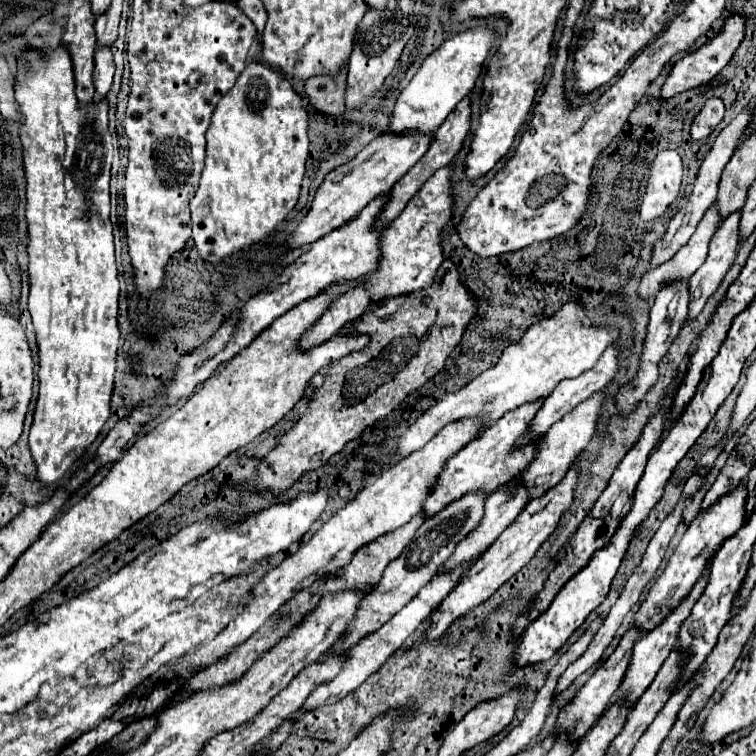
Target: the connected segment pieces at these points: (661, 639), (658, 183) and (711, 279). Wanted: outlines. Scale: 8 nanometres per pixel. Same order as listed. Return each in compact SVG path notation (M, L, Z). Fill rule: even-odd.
M712 559L708 561L708 567L704 569L704 579L700 579L700 583L696 583L696 587L692 587L692 595L688 595L688 599L684 599L684 607L680 607L680 611L672 611L672 615L668 615L668 619L664 619L664 623L660 623L660 627L656 627L656 631L648 631L648 635L644 635L636 647L634 647L634 655L632 655L632 661L630 661L630 667L628 667L628 673L618 689L618 695L616 697L628 697L632 701L636 701L646 689L648 685L654 681L656 673L660 671L662 663L666 661L666 657L670 655L670 651L676 647L676 639L678 639L678 633L680 633L680 623L682 619L686 619L692 611L692 607L696 605L696 599L700 599L700 595L704 593L704 583L708 583L708 571L710 571L710 563Z
M675 150L657 154L650 165L646 191L640 205L640 218L644 223L654 221L666 213L670 203L678 197L682 183L682 157Z
M740 211L728 215L716 235L710 241L710 253L704 265L690 277L690 311L688 319L694 319L706 299L716 291L726 271L732 267L732 259L736 259L736 247L740 245Z

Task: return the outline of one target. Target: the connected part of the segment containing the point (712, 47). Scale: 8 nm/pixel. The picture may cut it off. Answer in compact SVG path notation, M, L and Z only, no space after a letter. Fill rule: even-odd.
M734 15L734 17L726 19L726 25L724 25L724 29L722 29L720 35L716 35L710 43L702 45L698 51L688 53L686 57L678 59L678 61L674 63L674 67L672 67L672 71L670 71L670 75L668 75L666 83L664 83L664 87L662 87L660 97L662 97L662 99L670 99L672 95L676 95L676 93L680 93L680 91L706 85L712 77L716 77L716 75L728 65L728 61L732 59L736 47L738 47L740 41L744 39L744 21L746 21L746 19L744 19L742 15Z

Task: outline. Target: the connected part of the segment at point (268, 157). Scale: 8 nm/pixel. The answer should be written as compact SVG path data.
M260 61L246 65L236 85L218 101L206 133L206 167L200 187L190 201L192 239L202 261L218 265L246 247L262 243L288 217L298 203L298 193L308 159L308 113L284 75Z

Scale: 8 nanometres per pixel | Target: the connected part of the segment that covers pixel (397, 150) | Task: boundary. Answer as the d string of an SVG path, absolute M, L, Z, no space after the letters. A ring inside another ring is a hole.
M416 131L412 135L380 133L350 163L340 165L326 175L324 183L316 191L316 197L312 201L308 215L302 219L300 227L288 239L286 245L290 249L296 249L306 243L314 243L316 239L330 233L332 229L348 223L348 219L358 215L374 197L390 191L392 183L396 183L396 179L404 177L404 171L408 171L412 167L412 163L416 163L416 159L420 159L420 155L424 155L424 151L428 151L428 139L432 139L432 135L416 135Z

